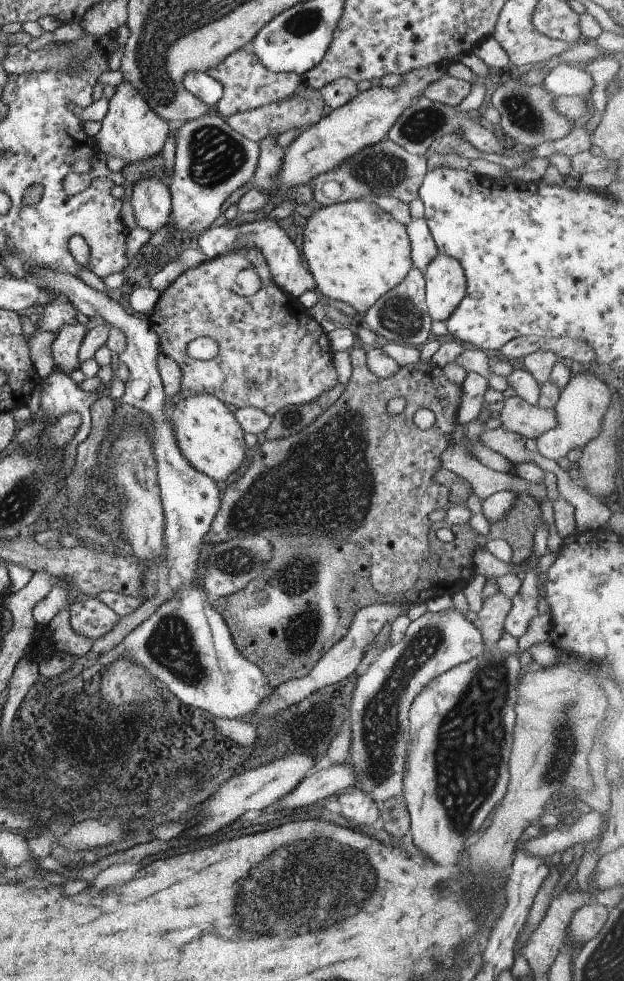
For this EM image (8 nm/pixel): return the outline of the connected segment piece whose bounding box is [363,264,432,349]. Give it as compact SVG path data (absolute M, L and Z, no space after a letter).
M411 264L405 276L369 306L364 313L363 320L377 336L386 338L393 343L419 349L421 344L428 341L427 334L431 332L429 328L432 321L424 303L422 272Z

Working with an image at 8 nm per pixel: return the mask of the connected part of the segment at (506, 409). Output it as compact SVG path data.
M517 395L504 399L503 409L498 412L498 415L499 418L495 419L493 425L497 424L497 427L512 430L525 438L535 439L558 425L555 409L540 409L531 406Z

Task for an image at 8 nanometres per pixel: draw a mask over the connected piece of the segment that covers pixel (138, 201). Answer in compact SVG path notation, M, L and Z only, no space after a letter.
M142 177L132 186L129 204L137 227L159 231L171 210L169 187L162 180Z

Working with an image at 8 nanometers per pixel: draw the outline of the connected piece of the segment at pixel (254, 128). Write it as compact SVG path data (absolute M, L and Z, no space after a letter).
M300 86L295 94L297 96L291 98L288 102L269 103L253 110L232 114L225 118L226 123L229 128L238 132L243 138L253 142L259 142L265 135L272 135L273 133L279 135L290 128L300 128L301 131L299 133L301 133L308 128L307 126L311 126L319 120L323 101L317 91L309 90L305 86Z

